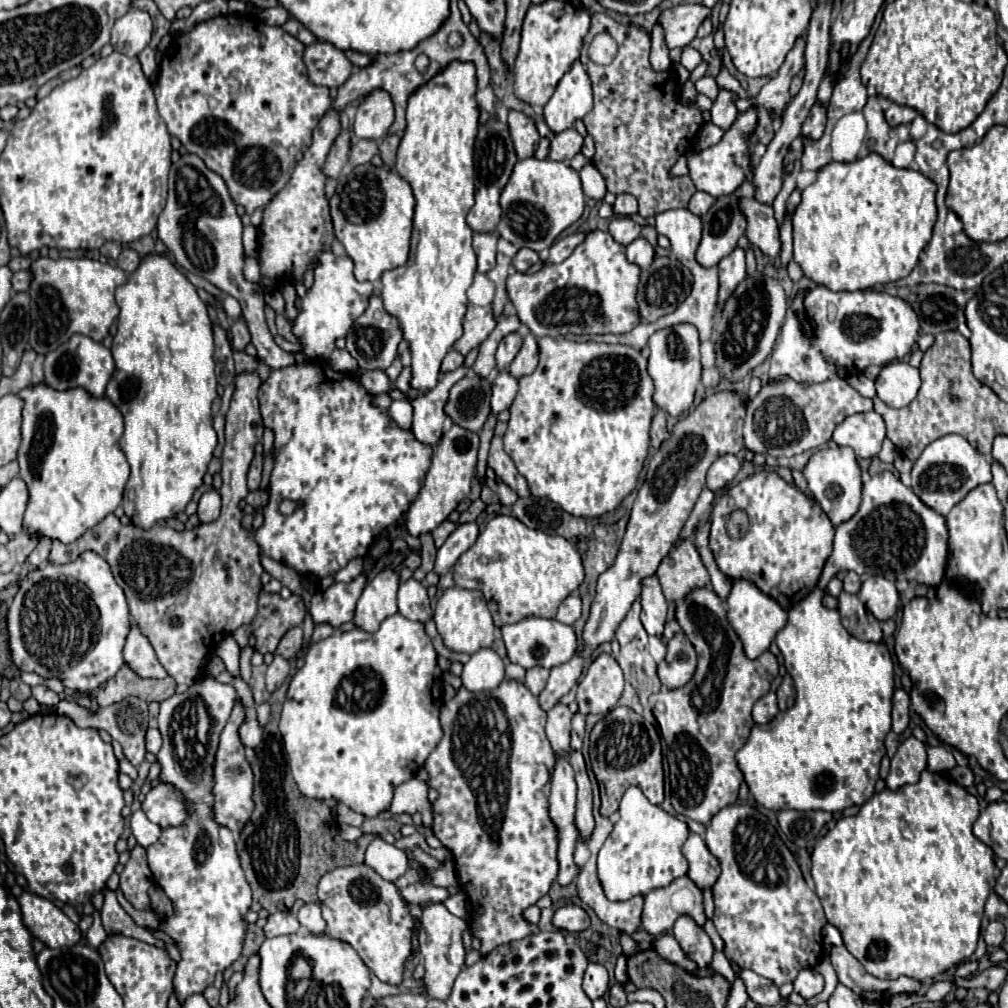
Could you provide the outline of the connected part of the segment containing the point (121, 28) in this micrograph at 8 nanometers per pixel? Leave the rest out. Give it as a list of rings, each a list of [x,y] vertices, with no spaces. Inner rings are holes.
[[[128,10],[122,18],[112,26],[112,40],[116,52],[124,56],[138,56],[152,38],[152,20],[148,12]]]

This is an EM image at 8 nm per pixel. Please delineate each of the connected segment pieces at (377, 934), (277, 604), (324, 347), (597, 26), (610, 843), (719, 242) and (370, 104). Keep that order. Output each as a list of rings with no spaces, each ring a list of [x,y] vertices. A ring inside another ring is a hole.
[[[366,864],[338,866],[322,876],[318,900],[328,924],[328,934],[348,942],[382,982],[398,986],[404,980],[404,962],[410,954],[414,920],[396,884],[384,880]]]
[[[260,592],[258,598],[258,614],[252,620],[252,636],[256,638],[256,650],[276,652],[280,638],[294,626],[304,620],[304,602],[298,596],[290,596],[288,600],[280,598],[280,594]]]
[[[326,250],[314,268],[314,284],[300,300],[298,316],[292,324],[292,334],[300,344],[298,352],[310,360],[328,360],[334,352],[334,342],[348,334],[354,320],[368,306],[368,298],[372,296],[372,282],[358,282],[352,270],[352,260],[348,256],[334,254],[332,250]]]
[[[592,14],[592,24],[580,50],[580,62],[586,66],[594,86],[594,108],[582,118],[596,146],[592,164],[604,176],[608,192],[636,196],[638,212],[644,218],[688,206],[696,192],[694,182],[690,176],[670,178],[668,170],[694,146],[702,128],[700,110],[680,104],[672,70],[654,72],[648,54],[650,36],[642,28],[622,26],[608,14]],[[600,32],[608,32],[618,42],[618,56],[610,66],[598,66],[586,54],[592,36]]]
[[[630,786],[624,792],[618,814],[620,820],[614,824],[614,830],[598,852],[598,878],[608,900],[628,900],[646,894],[668,886],[688,872],[688,862],[682,856],[682,844],[690,834],[686,822],[670,816],[660,806],[650,804],[636,786]]]
[[[730,194],[718,198],[702,216],[702,222],[702,240],[696,250],[696,262],[704,268],[712,268],[736,248],[740,236],[746,232],[746,220],[738,212],[738,198]]]
[[[372,90],[358,104],[358,112],[352,124],[356,138],[380,140],[388,134],[388,128],[394,122],[394,106],[386,90]]]

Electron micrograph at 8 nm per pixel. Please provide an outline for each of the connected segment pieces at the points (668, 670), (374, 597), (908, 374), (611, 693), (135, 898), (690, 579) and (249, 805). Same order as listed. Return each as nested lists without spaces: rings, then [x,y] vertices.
[[[676,632],[666,646],[666,658],[658,664],[658,678],[668,690],[684,686],[696,670],[696,650],[684,632]]]
[[[382,570],[362,592],[354,612],[354,626],[364,632],[376,632],[384,618],[398,612],[396,608],[398,574],[392,570]]]
[[[890,362],[884,366],[876,378],[876,394],[882,402],[886,402],[892,408],[904,408],[908,406],[920,390],[920,374],[918,368],[912,368],[908,362]]]
[[[600,654],[586,668],[576,690],[576,702],[582,714],[608,714],[624,690],[622,668],[612,654]]]
[[[138,844],[130,852],[130,860],[126,862],[120,874],[120,890],[136,910],[152,910],[148,898],[150,886],[152,886],[152,872],[148,868],[146,848]]]
[[[680,538],[676,542],[668,556],[662,558],[656,576],[668,602],[678,602],[690,590],[710,584],[708,572],[690,538]]]
[[[236,702],[230,720],[220,736],[220,746],[216,752],[216,766],[214,766],[214,820],[222,826],[228,826],[230,830],[240,830],[252,810],[254,810],[254,802],[252,802],[252,790],[254,790],[254,776],[252,776],[252,768],[248,764],[248,760],[244,758],[244,744],[240,742],[238,736],[238,728],[244,722],[244,708],[240,702]]]

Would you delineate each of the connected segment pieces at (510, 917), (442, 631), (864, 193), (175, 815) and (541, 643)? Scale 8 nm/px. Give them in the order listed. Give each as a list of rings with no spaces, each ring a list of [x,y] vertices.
[[[506,678],[496,690],[488,690],[488,692],[480,692],[480,694],[472,694],[470,690],[464,690],[464,686],[462,686],[456,692],[456,696],[440,708],[440,724],[442,724],[444,736],[438,742],[438,746],[434,748],[434,752],[424,762],[424,770],[428,772],[428,786],[438,790],[438,794],[440,794],[438,800],[434,802],[432,832],[454,856],[458,878],[460,878],[460,888],[468,896],[470,906],[472,906],[472,914],[474,914],[474,916],[470,916],[470,926],[476,932],[476,936],[482,940],[482,948],[480,948],[482,954],[488,954],[490,950],[494,950],[500,944],[520,940],[520,938],[526,938],[530,934],[540,932],[538,926],[524,920],[522,912],[528,906],[536,904],[536,900],[540,896],[548,894],[550,884],[554,882],[554,878],[558,874],[558,860],[556,860],[556,850],[558,850],[556,838],[558,838],[558,834],[556,834],[556,826],[554,826],[554,822],[550,820],[550,814],[548,814],[548,782],[550,782],[550,776],[552,776],[552,766],[556,762],[556,756],[552,754],[552,746],[550,746],[550,742],[544,734],[544,718],[546,718],[546,712],[540,708],[538,698],[532,696],[532,692],[522,682]]]
[[[458,586],[448,588],[436,602],[434,622],[436,622],[438,634],[442,636],[444,646],[452,652],[472,656],[480,648],[492,646],[494,624],[492,624],[492,616],[488,612],[488,606],[486,606],[480,590],[464,590],[464,588],[458,588]]]
[[[876,152],[854,162],[830,162],[818,170],[816,182],[802,190],[802,202],[792,216],[794,262],[802,268],[806,278],[832,292],[866,290],[876,284],[906,278],[932,236],[936,222],[934,196],[936,184],[932,180],[916,170],[896,168]]]
[[[170,784],[154,786],[146,794],[146,800],[142,802],[142,812],[146,814],[146,818],[150,822],[154,822],[162,828],[180,826],[184,822],[184,818],[188,816],[182,794]]]
[[[524,618],[518,624],[506,624],[502,628],[502,638],[508,650],[510,662],[522,666],[522,668],[534,668],[534,666],[544,666],[544,668],[554,668],[564,662],[568,662],[576,650],[576,632],[572,626],[566,626],[558,620],[548,620],[548,618]]]

